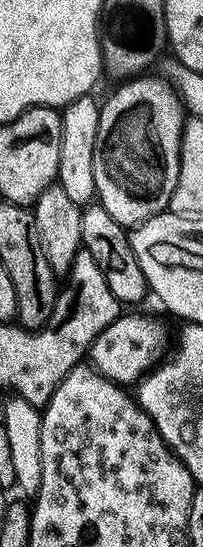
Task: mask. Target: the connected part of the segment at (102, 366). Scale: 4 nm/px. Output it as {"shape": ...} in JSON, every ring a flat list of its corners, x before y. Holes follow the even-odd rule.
{"shape":[[129,310,111,322,89,348,92,367,109,380,122,386,136,385,146,372,153,371,171,348,171,332,153,316,144,316,141,310],[129,312,129,313,128,313]]}

